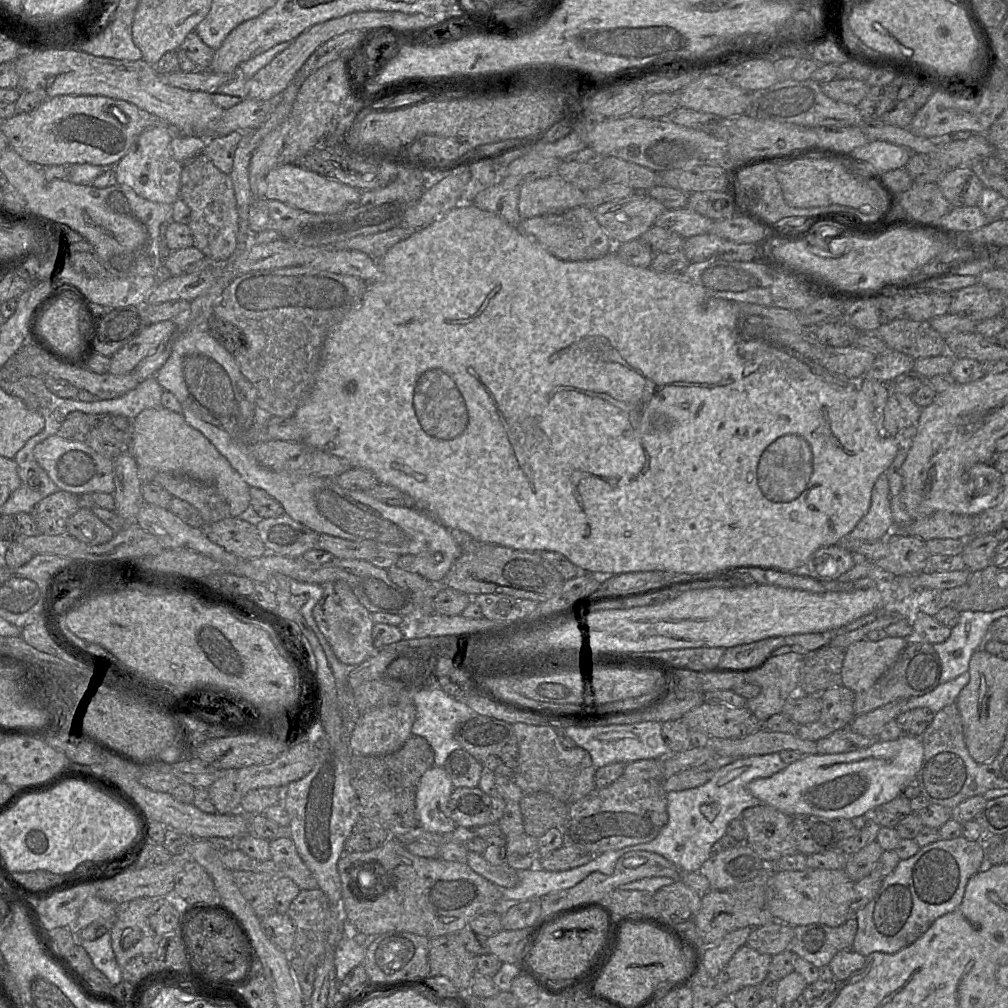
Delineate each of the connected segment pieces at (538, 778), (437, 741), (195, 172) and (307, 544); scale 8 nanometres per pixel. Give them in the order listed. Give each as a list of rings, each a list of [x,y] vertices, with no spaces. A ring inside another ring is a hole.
[[[521,722],[512,726],[519,749],[519,764],[513,781],[524,793],[546,792],[570,805],[596,788],[594,781],[596,767],[585,749],[579,746],[573,749],[565,748],[552,726]]]
[[[417,686],[413,689],[412,700],[416,707],[416,719],[411,728],[411,734],[425,738],[434,752],[434,766],[443,767],[448,756],[455,750],[461,749],[455,734],[459,726],[478,714],[465,703],[447,694],[441,687]]]
[[[201,153],[183,164],[179,197],[191,210],[187,223],[193,236],[193,246],[213,262],[227,260],[236,250],[238,210],[233,183],[229,175],[215,167],[211,159]]]
[[[286,514],[264,518],[256,528],[267,552],[288,558],[301,558],[305,552],[317,548],[320,535]]]

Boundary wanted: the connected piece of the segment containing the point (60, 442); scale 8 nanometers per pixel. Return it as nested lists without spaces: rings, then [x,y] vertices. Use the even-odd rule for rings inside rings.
[[[55,434],[35,446],[34,457],[62,491],[72,494],[94,492],[114,494],[113,459],[98,454],[84,441],[68,440]]]

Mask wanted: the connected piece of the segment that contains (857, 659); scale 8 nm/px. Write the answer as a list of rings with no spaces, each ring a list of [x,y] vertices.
[[[889,636],[878,641],[852,643],[845,649],[841,684],[854,693],[870,688],[895,662],[907,644],[906,638]]]

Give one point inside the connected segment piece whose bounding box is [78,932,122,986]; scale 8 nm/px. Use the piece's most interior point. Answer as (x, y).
(100, 951)

